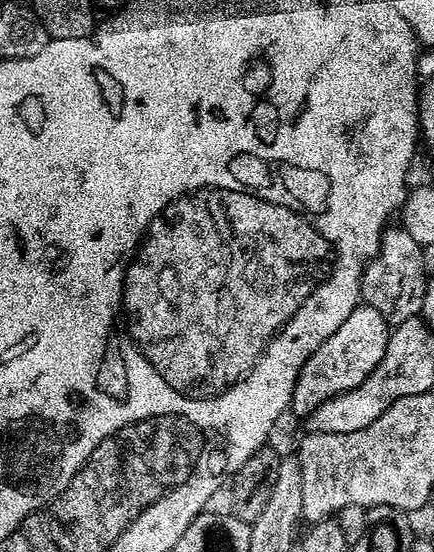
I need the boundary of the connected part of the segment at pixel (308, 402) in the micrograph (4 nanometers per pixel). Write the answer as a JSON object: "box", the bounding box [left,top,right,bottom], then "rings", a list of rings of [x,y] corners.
{"box":[292,305,390,409],"rings":[[[368,305],[357,306],[349,314],[347,321],[339,325],[336,333],[323,340],[309,354],[309,358],[300,364],[293,381],[292,404],[299,409],[311,409],[327,399],[333,399],[334,396],[359,386],[379,365],[389,333],[390,328],[379,309]]]}

